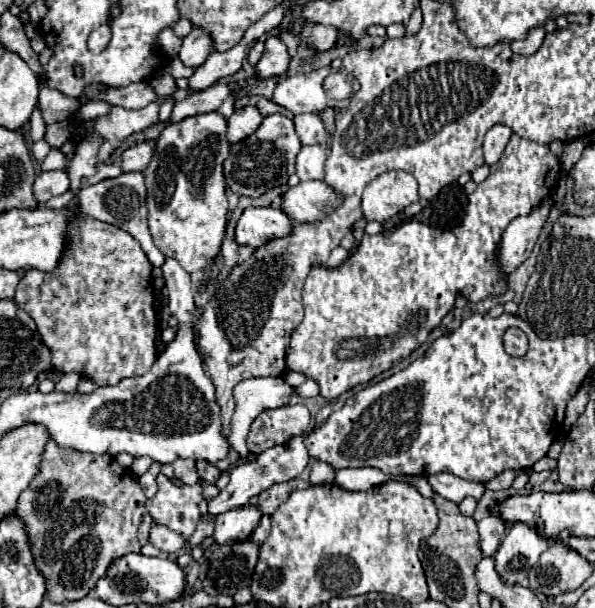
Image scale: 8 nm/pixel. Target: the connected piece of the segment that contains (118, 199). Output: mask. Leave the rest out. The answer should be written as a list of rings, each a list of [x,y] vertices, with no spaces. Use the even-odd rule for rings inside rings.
[[[132,172],[132,174],[122,174],[118,178],[110,178],[110,180],[102,180],[94,186],[84,186],[78,190],[78,194],[74,196],[76,204],[78,204],[78,212],[86,214],[90,218],[120,226],[122,230],[130,232],[142,246],[142,250],[146,252],[148,260],[152,262],[152,266],[162,266],[164,264],[164,254],[160,254],[160,250],[154,246],[150,230],[148,230],[148,208],[146,208],[146,188],[144,188],[144,174],[142,172]]]

